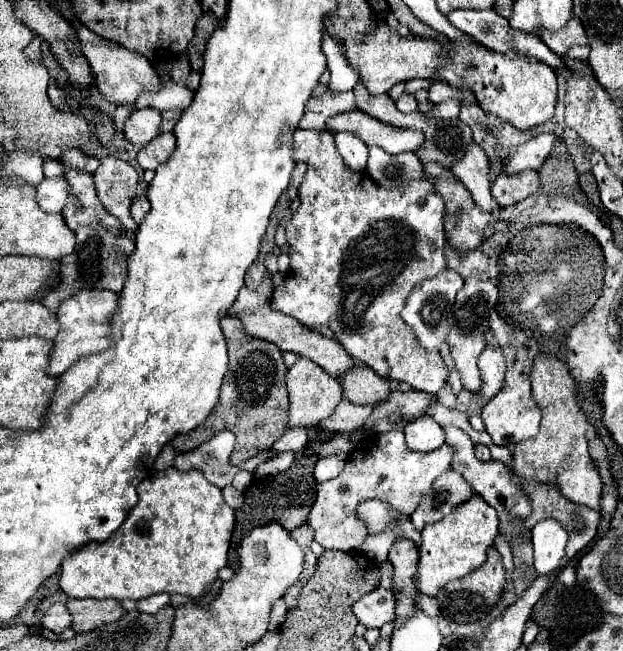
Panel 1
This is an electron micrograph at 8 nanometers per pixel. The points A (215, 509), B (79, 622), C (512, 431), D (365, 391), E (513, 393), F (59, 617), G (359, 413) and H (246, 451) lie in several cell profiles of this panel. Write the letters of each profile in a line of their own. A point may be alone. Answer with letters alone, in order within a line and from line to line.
A
B
C E
D
F
G
H

